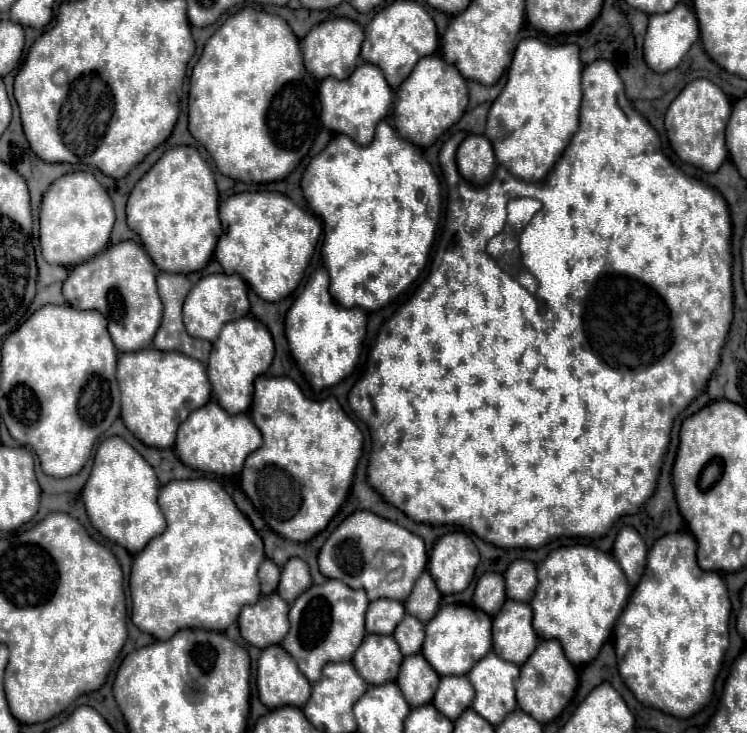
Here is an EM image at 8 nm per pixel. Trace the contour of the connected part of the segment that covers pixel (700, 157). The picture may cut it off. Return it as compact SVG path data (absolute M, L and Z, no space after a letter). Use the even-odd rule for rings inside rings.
M696 79L688 83L666 111L666 133L672 149L684 163L700 167L708 173L716 171L728 157L724 141L728 117L730 101L720 87L716 87L708 79Z

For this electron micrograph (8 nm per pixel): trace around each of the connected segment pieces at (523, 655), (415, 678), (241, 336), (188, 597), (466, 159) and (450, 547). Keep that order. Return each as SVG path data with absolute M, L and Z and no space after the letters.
M508 599L494 617L494 653L506 661L522 665L536 649L538 637L532 629L532 609L528 603Z
M422 653L404 657L398 673L398 685L410 707L430 703L436 693L438 679L440 675L428 665L428 661L424 661Z
M242 317L228 321L220 331L220 337L212 345L208 361L208 379L212 383L214 399L228 413L246 413L252 403L254 381L258 375L264 375L274 359L274 341L266 325L254 317Z
M206 477L166 483L160 489L158 505L168 527L134 555L130 575L132 623L156 639L168 639L186 627L226 631L238 619L240 609L260 597L260 583L256 575L260 563L264 561L264 543L260 535L254 531L248 517L240 513L224 487Z
M468 135L456 153L460 175L472 183L482 185L496 169L496 157L492 143L484 135Z
M446 533L436 541L429 553L428 571L443 595L464 591L480 561L474 541L462 533Z

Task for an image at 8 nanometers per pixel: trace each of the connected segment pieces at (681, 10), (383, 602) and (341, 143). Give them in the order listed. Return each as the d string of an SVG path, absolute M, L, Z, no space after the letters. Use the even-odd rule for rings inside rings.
M684 3L676 5L672 11L650 17L648 23L648 31L644 37L644 59L648 63L648 67L652 67L656 73L666 73L670 69L674 69L682 57L688 53L690 45L698 39L698 21L692 9L688 9Z
M376 599L366 611L366 633L392 635L404 617L404 605L394 599Z
M380 121L380 125L376 127L374 134L374 141L366 147L354 143L350 137L346 135L336 135L332 137L332 141L326 145L326 149L322 153L318 153L310 165L304 171L302 177L302 193L310 205L310 209L322 219L324 223L324 243L322 243L322 259L324 259L324 266L330 273L330 293L332 297L344 305L344 307L362 307L364 311L376 311L384 305L388 305L390 301L394 301L402 292L406 291L414 279L420 275L420 271L424 269L426 261L428 261L428 253L430 253L430 245L434 241L434 233L436 233L436 225L438 225L438 217L440 217L440 183L430 167L430 163L424 159L420 147L412 145L410 141L402 139L396 135L396 131L386 123Z

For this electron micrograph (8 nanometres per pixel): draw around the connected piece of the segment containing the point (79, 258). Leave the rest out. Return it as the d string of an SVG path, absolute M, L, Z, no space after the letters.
M88 171L66 173L56 179L42 199L40 209L40 249L42 257L52 265L78 265L100 253L114 225L114 207L108 191Z

